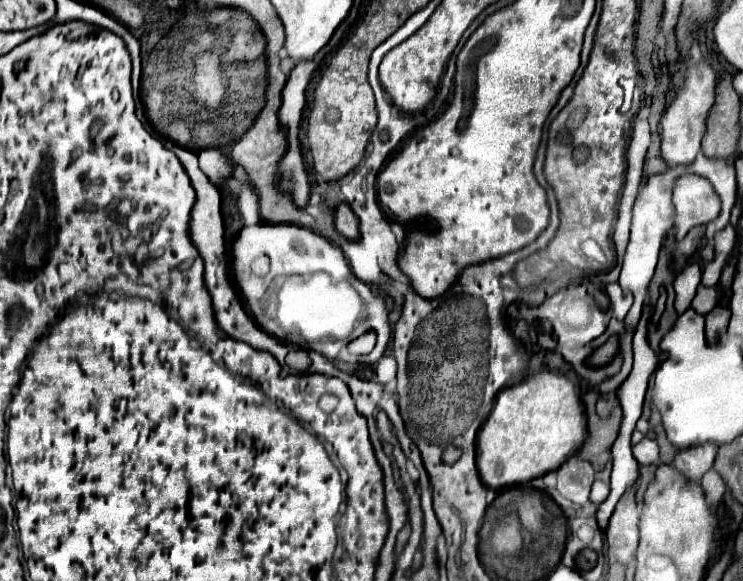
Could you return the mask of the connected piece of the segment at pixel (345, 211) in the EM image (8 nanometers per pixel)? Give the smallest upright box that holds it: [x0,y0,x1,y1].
[335,202,359,240]

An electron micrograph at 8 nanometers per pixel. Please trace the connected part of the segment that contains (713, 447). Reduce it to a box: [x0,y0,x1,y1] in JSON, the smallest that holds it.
[673,444,717,482]

